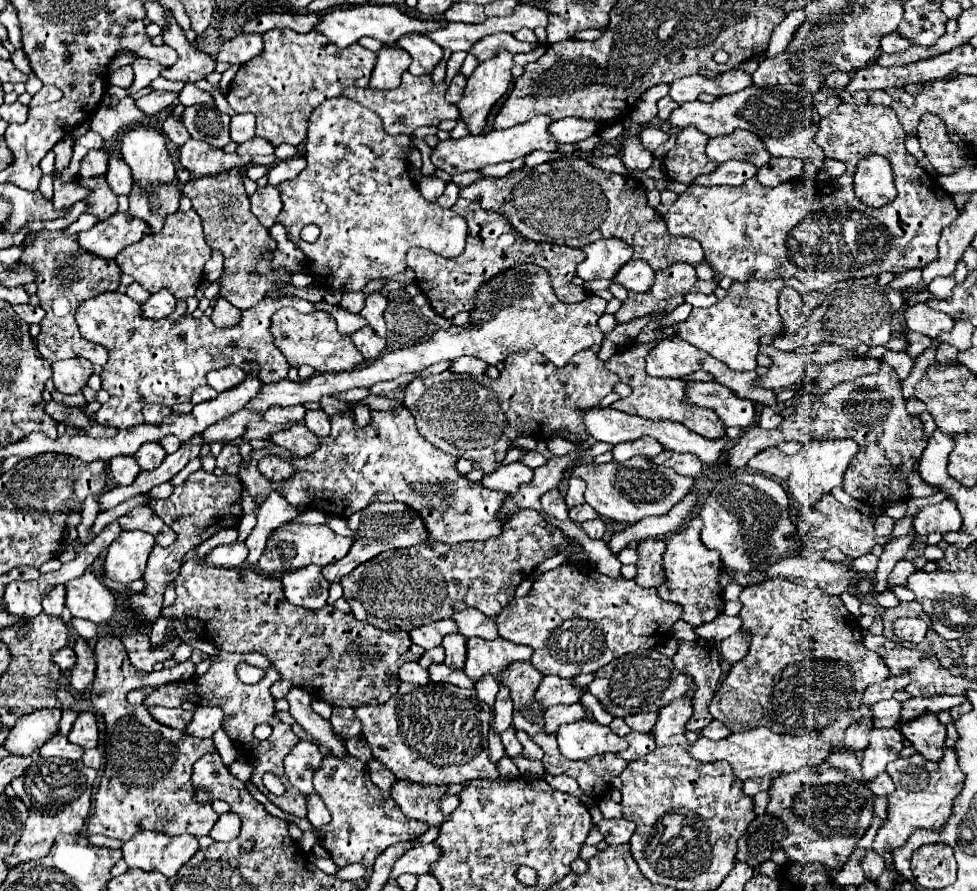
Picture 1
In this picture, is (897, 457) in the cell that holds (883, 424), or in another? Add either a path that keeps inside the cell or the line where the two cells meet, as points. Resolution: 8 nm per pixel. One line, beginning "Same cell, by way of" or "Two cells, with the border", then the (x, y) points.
Same cell, by way of (890, 433), (892, 454)

